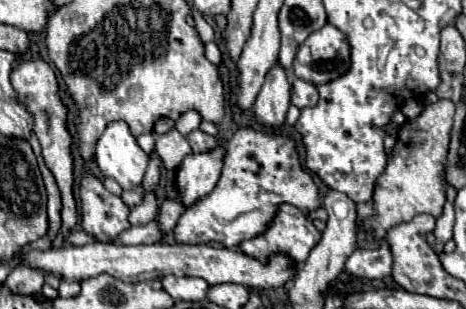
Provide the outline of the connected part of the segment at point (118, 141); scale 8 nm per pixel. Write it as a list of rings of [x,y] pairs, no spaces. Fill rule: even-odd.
[[[112,121],[110,125],[106,125],[104,133],[96,143],[96,163],[104,177],[116,179],[122,189],[134,189],[136,185],[142,183],[142,177],[148,167],[148,155],[140,149],[140,145],[136,143],[136,137],[130,133],[124,121]]]

